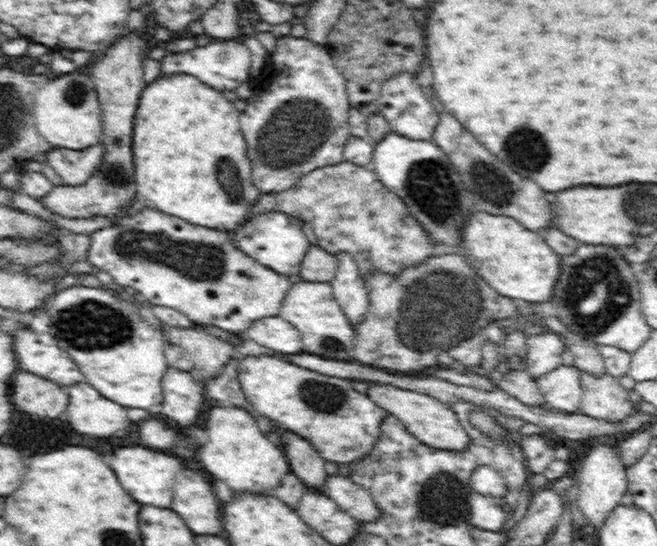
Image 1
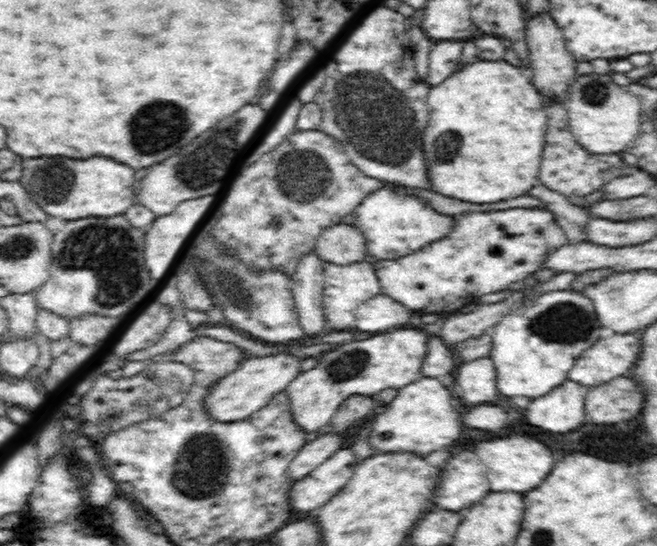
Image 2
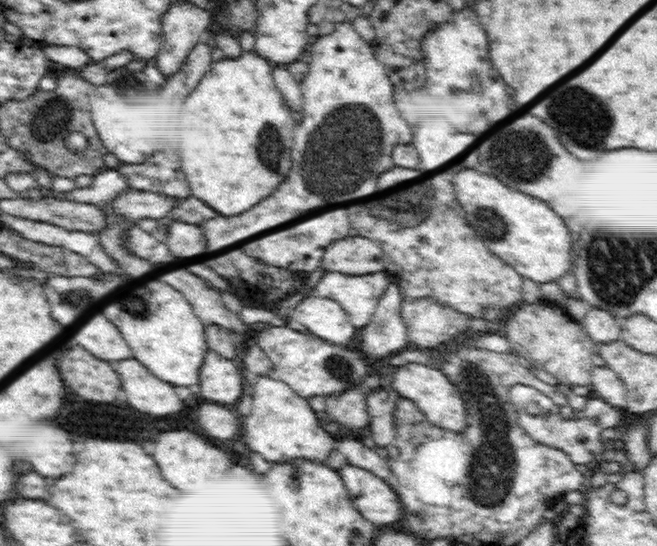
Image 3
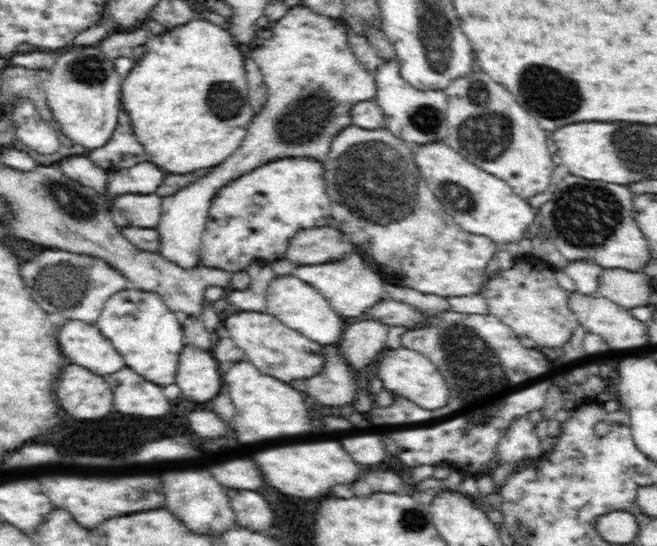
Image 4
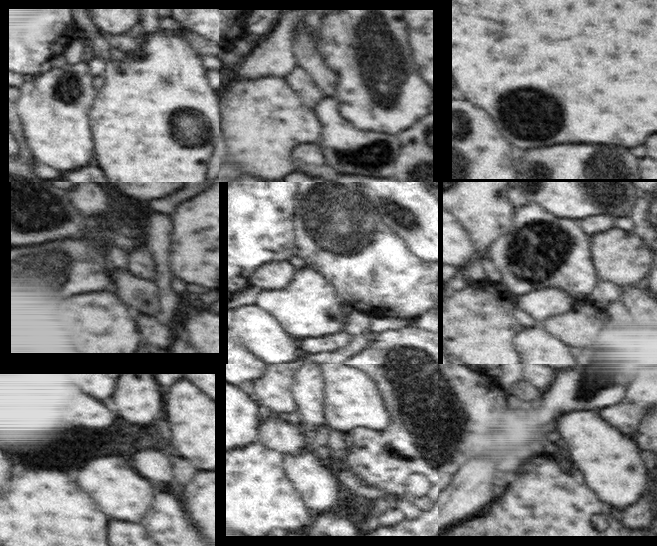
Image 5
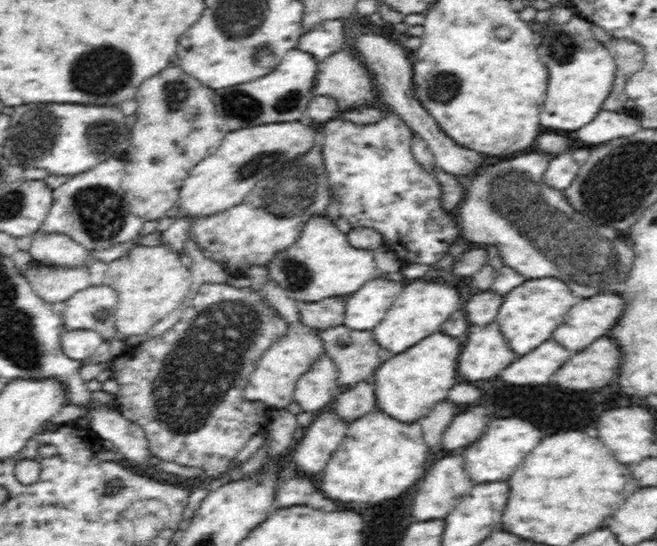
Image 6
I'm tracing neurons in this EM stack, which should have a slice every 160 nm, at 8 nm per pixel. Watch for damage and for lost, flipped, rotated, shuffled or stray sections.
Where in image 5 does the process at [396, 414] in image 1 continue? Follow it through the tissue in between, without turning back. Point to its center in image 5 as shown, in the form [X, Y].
[352, 400]

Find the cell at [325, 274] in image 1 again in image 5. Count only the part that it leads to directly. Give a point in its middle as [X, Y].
[274, 275]

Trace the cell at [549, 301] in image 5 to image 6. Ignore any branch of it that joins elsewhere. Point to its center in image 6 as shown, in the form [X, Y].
[53, 248]

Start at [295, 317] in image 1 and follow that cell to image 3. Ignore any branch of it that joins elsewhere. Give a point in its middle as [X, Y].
[359, 295]

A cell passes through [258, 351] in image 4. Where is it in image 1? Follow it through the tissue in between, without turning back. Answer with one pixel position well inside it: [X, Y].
[343, 425]

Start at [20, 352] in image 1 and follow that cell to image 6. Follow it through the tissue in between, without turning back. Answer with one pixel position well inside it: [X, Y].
[588, 320]

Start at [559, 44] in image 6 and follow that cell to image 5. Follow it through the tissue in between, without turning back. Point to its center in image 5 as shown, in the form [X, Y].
[54, 108]

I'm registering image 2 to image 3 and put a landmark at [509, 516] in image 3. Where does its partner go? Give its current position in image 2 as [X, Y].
[182, 493]

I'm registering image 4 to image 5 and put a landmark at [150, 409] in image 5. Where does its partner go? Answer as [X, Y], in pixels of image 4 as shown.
[203, 380]

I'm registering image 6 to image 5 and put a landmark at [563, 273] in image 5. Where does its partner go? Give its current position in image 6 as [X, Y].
[61, 240]

